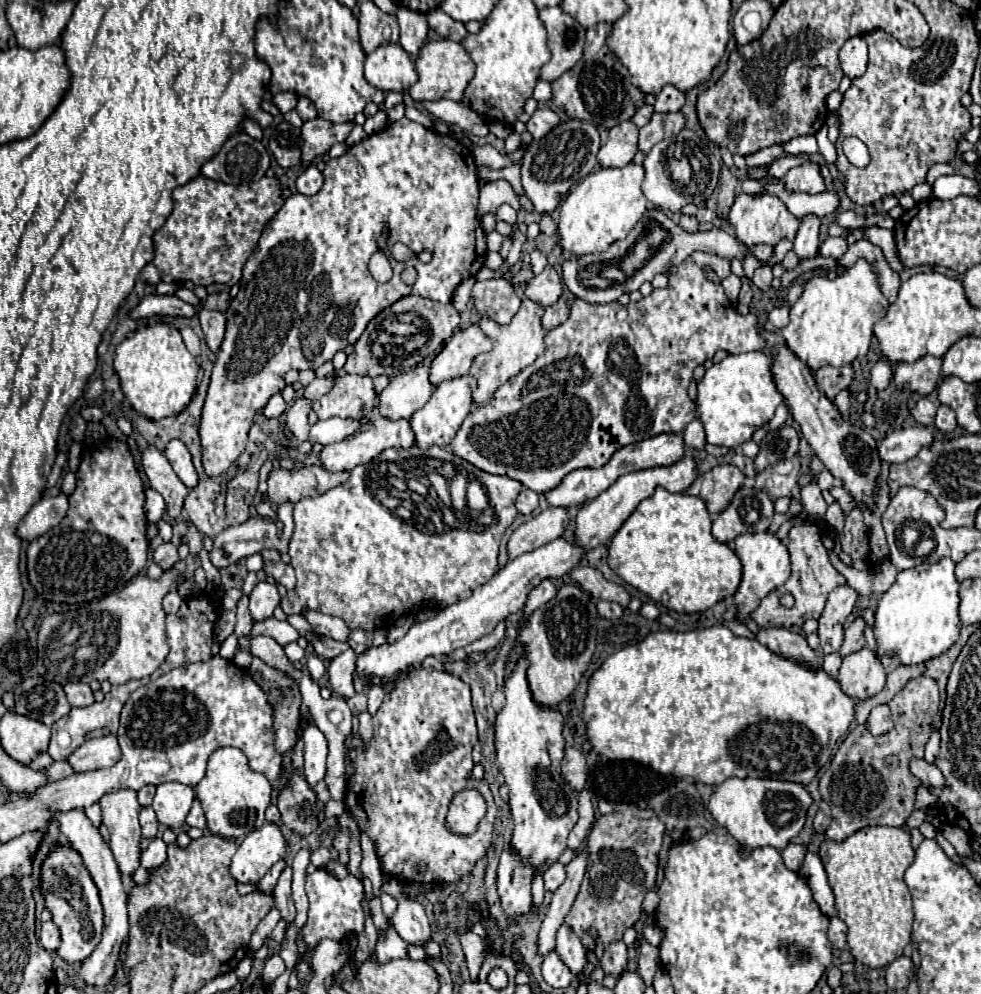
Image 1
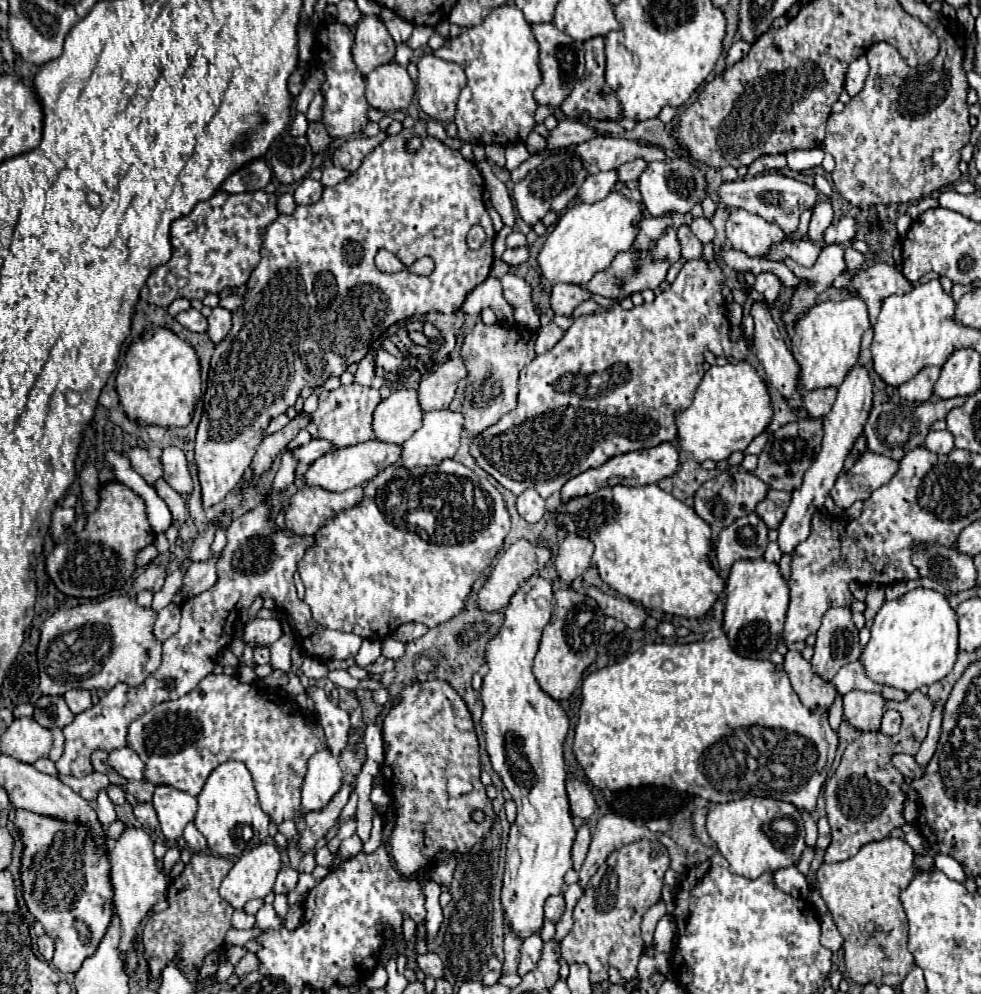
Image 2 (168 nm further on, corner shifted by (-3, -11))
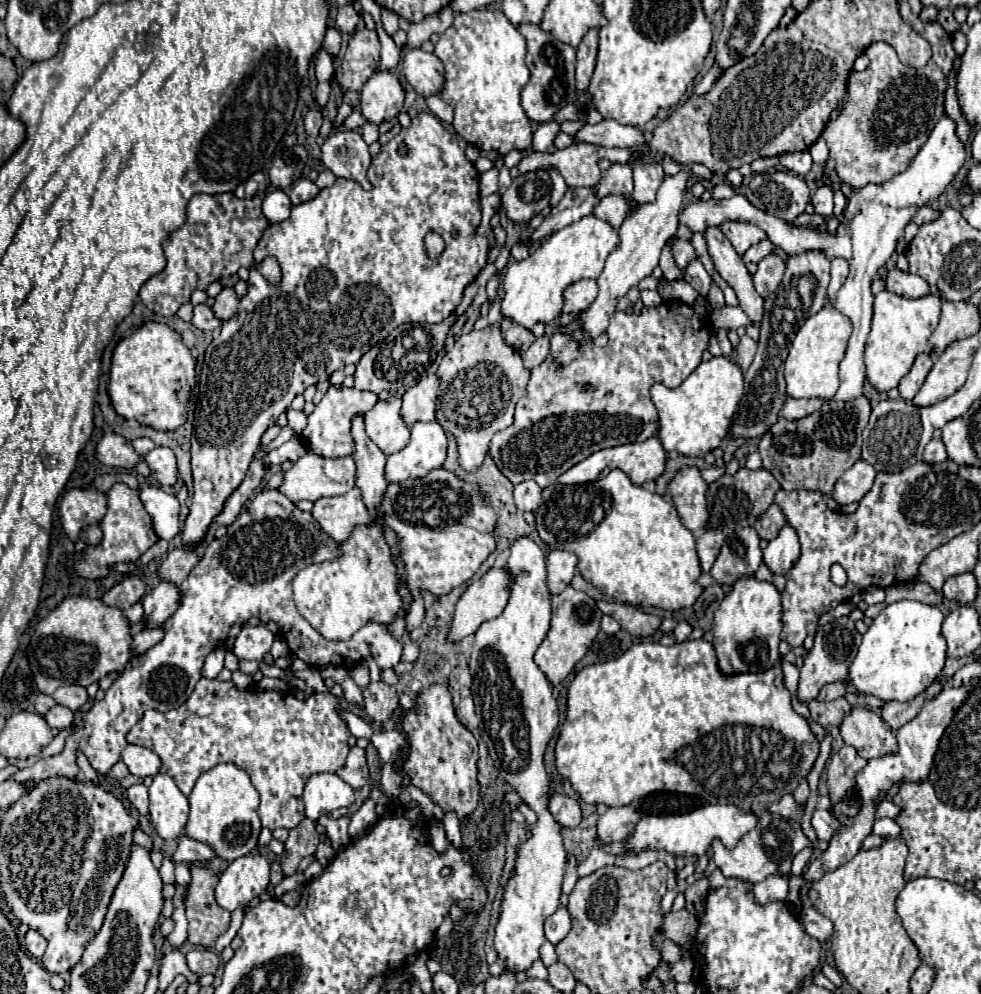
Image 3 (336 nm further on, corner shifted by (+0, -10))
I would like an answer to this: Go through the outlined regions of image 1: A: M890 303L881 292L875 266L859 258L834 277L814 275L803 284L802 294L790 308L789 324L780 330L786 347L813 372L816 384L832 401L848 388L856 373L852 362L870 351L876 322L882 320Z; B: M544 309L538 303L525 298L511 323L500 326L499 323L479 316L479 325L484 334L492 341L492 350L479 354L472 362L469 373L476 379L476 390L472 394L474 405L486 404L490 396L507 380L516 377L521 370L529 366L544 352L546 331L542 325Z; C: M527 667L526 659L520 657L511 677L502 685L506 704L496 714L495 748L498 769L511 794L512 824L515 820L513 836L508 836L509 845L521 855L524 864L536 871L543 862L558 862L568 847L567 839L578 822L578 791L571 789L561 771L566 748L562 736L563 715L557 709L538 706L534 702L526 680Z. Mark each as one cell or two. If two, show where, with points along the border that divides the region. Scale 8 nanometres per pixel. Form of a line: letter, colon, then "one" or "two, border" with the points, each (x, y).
A: two, border (851, 364), (847, 363), (839, 366), (823, 364), (813, 372)
B: one
C: one

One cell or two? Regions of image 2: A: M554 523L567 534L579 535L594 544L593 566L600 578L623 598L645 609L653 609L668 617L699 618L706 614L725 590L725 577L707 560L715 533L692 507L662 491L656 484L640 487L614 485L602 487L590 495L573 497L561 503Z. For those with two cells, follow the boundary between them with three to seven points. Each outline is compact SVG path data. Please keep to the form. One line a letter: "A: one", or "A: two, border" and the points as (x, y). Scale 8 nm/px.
A: one

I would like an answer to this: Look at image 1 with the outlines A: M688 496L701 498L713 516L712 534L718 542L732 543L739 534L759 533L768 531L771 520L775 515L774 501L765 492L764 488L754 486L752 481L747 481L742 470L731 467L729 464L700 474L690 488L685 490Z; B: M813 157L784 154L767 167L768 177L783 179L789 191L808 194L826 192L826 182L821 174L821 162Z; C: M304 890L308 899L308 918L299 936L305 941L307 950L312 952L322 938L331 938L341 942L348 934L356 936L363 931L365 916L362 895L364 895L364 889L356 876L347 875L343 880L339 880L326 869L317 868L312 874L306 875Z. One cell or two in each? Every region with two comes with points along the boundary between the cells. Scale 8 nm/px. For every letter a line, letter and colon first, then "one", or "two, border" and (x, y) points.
A: two, border (747, 481), (734, 493), (728, 504), (714, 517)
B: two, border (809, 158), (803, 163), (791, 167), (783, 175), (783, 178)
C: one

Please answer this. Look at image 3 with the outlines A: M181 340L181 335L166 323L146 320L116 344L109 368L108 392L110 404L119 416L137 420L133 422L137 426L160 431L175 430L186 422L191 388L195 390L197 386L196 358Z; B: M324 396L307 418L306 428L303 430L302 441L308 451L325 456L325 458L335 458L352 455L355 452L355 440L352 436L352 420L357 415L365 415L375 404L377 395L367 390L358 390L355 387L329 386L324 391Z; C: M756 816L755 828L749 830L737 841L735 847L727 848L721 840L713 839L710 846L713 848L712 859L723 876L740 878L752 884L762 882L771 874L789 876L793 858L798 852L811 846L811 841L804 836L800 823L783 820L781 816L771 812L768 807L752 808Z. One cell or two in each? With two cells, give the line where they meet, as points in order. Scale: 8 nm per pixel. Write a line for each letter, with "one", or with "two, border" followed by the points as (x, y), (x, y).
A: one
B: one
C: one

